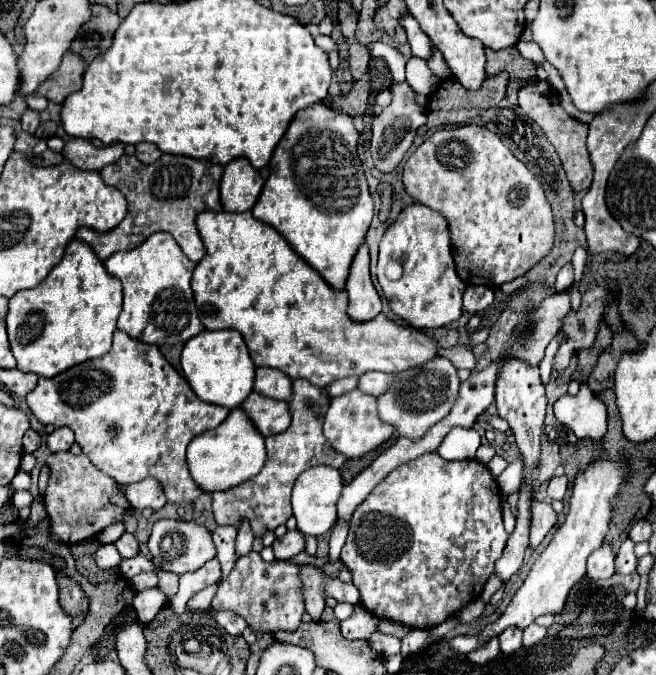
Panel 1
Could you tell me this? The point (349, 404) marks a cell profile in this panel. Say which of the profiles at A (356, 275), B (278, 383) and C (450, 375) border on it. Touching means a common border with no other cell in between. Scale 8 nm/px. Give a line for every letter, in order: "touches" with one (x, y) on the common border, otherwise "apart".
A: apart
B: apart
C: touches (382, 420)

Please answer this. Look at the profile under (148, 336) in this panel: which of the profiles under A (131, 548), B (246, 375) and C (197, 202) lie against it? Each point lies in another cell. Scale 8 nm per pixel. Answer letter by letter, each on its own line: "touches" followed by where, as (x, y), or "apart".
A: apart
B: touches (193, 336)
C: touches (150, 236)

